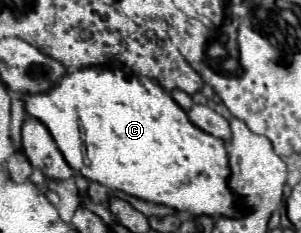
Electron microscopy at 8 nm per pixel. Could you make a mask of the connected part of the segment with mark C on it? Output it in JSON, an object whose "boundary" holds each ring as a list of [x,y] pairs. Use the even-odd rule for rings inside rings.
{"boundary":[[[84,67],[84,69],[78,69],[74,73],[68,73],[64,75],[58,85],[54,85],[50,91],[44,91],[44,93],[26,93],[22,95],[22,101],[24,101],[24,109],[30,117],[38,119],[40,123],[44,123],[52,135],[52,139],[56,141],[56,147],[60,149],[62,157],[66,159],[66,163],[78,171],[84,179],[88,181],[96,181],[100,185],[106,185],[106,187],[112,187],[116,191],[122,191],[126,195],[132,195],[132,197],[138,197],[138,199],[144,199],[144,201],[152,201],[152,203],[162,203],[162,205],[168,205],[176,211],[190,211],[192,215],[224,215],[224,217],[236,217],[238,215],[238,207],[234,205],[236,197],[234,193],[228,189],[226,185],[226,179],[230,175],[230,169],[228,169],[228,159],[226,159],[226,151],[224,151],[224,145],[220,139],[204,133],[202,129],[198,129],[196,125],[190,123],[188,115],[182,111],[182,107],[178,107],[174,103],[174,99],[154,81],[146,79],[146,77],[140,77],[140,83],[138,83],[138,77],[136,75],[130,75],[122,69],[98,69],[98,67]]]}

